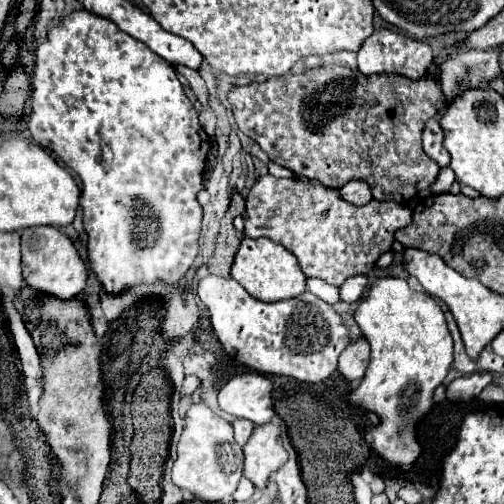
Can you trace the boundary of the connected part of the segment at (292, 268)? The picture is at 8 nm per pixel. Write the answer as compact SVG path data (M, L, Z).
M244 237L242 245L234 257L230 275L256 299L260 301L282 301L298 297L306 291L306 277L296 261L296 257L282 247L280 243L274 243L272 239L250 239Z

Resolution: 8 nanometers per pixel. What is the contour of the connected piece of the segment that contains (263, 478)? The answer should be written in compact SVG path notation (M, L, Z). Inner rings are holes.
M274 423L258 425L244 445L244 475L264 487L268 477L288 461L288 453L280 441L280 427Z

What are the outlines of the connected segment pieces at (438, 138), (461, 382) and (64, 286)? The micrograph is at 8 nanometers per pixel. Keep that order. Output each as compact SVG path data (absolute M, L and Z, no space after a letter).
M444 109L438 111L432 119L426 121L426 127L422 131L422 141L424 141L424 151L428 157L432 157L440 167L446 167L450 163L450 155L442 145L442 137L444 137L444 129L440 127L440 117L442 117Z
M474 373L468 377L460 377L448 385L448 399L450 401L468 401L494 381L492 373Z
M54 227L22 229L22 275L26 287L58 299L74 299L86 285L86 265L74 243Z

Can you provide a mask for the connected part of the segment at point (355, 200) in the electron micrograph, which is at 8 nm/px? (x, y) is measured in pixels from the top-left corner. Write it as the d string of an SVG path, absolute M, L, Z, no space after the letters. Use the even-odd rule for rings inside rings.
M350 181L338 189L340 199L352 203L352 205L366 205L370 203L370 187L364 181Z

